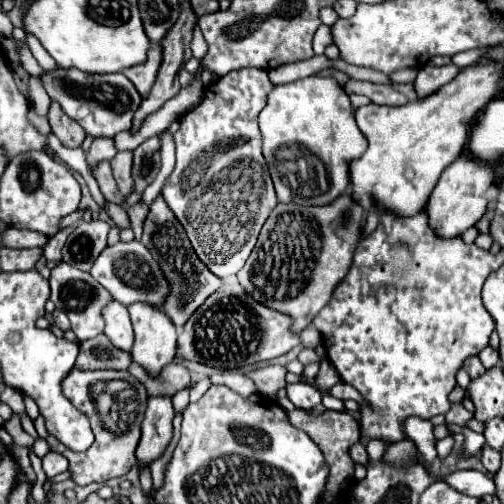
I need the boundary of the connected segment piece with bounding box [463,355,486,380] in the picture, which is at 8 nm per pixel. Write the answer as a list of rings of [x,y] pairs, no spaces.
[[[477,355],[466,359],[463,367],[468,372],[471,380],[476,379],[486,371]]]

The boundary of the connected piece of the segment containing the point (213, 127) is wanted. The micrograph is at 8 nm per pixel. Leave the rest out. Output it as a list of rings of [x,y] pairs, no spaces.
[[[234,70],[206,88],[202,102],[180,118],[180,130],[174,134],[176,168],[166,182],[162,196],[184,226],[202,264],[206,264],[218,278],[230,278],[242,270],[256,244],[262,224],[266,222],[270,210],[278,204],[270,172],[262,156],[262,134],[258,128],[258,114],[266,106],[266,98],[272,88],[274,84],[270,82],[266,70]]]

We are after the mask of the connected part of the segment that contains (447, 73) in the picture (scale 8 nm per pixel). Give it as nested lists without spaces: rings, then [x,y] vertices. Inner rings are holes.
[[[426,64],[424,68],[418,70],[418,76],[416,76],[416,92],[418,92],[418,98],[426,98],[430,94],[434,94],[440,86],[448,84],[450,80],[454,80],[454,76],[460,72],[458,66],[454,64],[446,64],[446,66],[432,66],[432,64]]]

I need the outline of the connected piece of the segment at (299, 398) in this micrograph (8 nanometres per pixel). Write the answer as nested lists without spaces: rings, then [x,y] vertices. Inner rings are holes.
[[[304,382],[286,384],[286,392],[288,392],[288,398],[294,402],[294,406],[304,410],[310,410],[322,402],[322,394]]]

